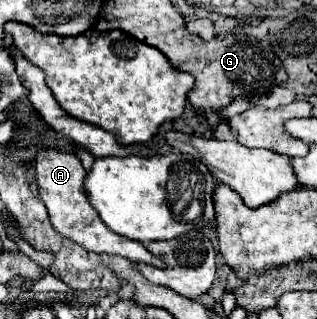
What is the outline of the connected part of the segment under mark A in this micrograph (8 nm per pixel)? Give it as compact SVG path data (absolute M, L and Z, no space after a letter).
M41 150L35 160L35 172L37 172L37 186L39 186L41 200L45 202L51 224L59 234L71 238L73 242L81 244L85 250L95 252L95 254L107 252L107 254L125 256L133 262L155 264L155 256L141 242L127 240L125 236L111 232L103 224L103 220L99 218L99 214L95 212L95 208L91 206L91 202L87 198L87 192L83 188L87 170L83 168L81 160L75 154L65 154L65 152L57 152L57 150Z

